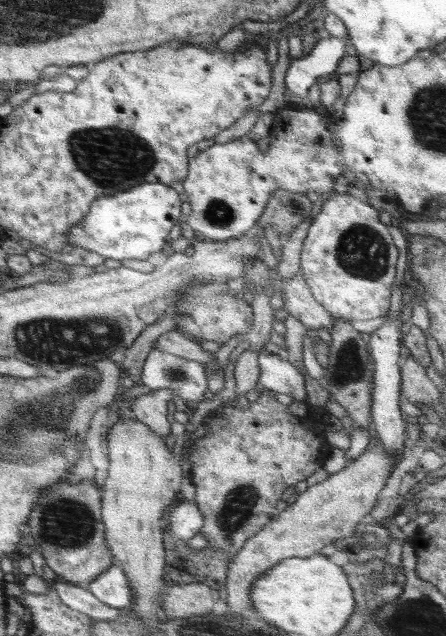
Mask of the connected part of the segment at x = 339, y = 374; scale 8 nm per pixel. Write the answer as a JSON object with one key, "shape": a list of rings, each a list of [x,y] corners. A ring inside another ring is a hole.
{"shape":[[[335,317],[330,329],[332,345],[330,347],[330,360],[328,361],[328,372],[323,376],[323,383],[328,387],[329,399],[340,403],[352,422],[360,428],[370,425],[370,387],[372,383],[372,371],[375,371],[373,357],[368,357],[368,347],[360,339],[360,332],[350,327],[349,320]]]}

